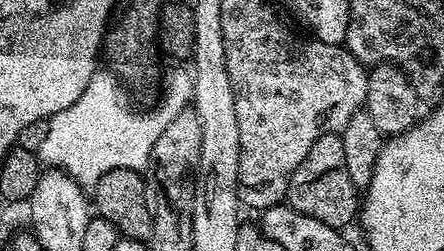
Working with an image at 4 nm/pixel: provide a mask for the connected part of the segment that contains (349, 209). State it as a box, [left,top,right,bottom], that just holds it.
[286,134,361,229]

